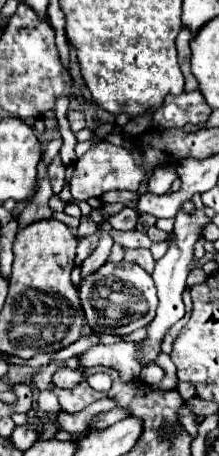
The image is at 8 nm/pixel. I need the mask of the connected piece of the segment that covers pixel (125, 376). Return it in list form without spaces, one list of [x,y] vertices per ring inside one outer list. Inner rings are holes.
[[[113,343],[113,345],[95,345],[95,347],[79,353],[79,365],[83,369],[89,367],[109,367],[115,369],[121,377],[121,381],[137,381],[139,379],[139,363],[135,361],[135,345],[137,343]]]

